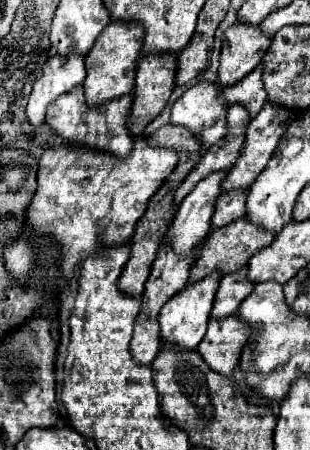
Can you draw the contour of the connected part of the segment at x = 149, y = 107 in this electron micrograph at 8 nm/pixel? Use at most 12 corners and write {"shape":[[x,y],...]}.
{"shape":[[141,56],[127,120],[131,136],[165,108],[175,56]]}

